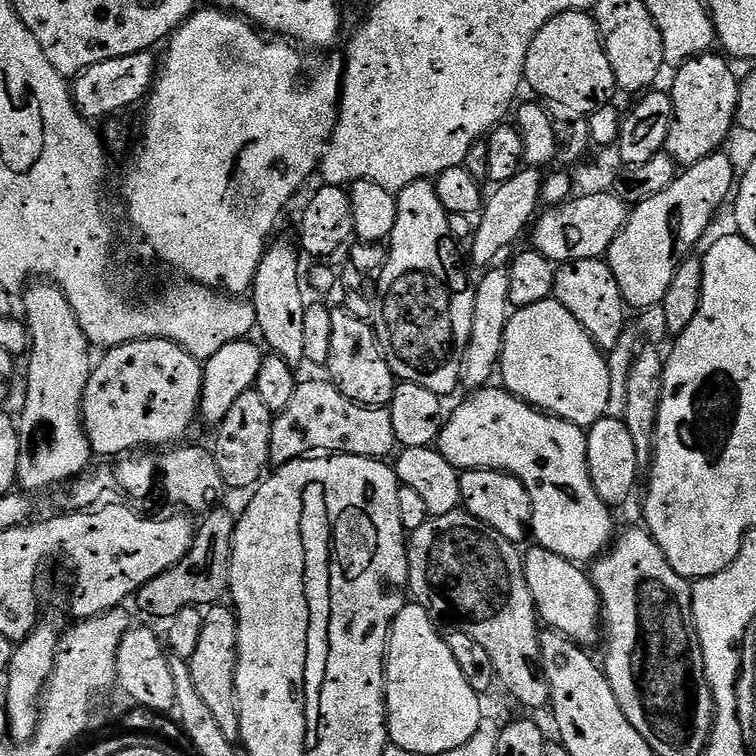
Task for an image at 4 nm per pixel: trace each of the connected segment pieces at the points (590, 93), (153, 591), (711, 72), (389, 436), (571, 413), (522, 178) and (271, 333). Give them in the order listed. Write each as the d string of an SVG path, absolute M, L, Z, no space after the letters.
M567 12L558 14L558 18L550 18L542 30L538 30L538 38L530 42L530 50L526 54L524 78L527 87L532 87L545 101L562 102L562 106L570 106L576 112L591 114L602 104L609 103L612 95L617 95L614 70L610 70L610 58L606 58L604 42L600 35L600 26L587 12Z
M217 506L203 517L204 520L195 529L192 545L188 553L170 570L158 574L158 578L150 578L146 586L142 586L134 597L134 603L148 616L156 620L171 621L178 610L212 606L225 599L229 591L228 579L232 569L232 539L236 529L237 517L223 506Z
M715 51L705 52L675 69L676 77L670 87L672 125L664 151L676 160L677 165L696 164L702 158L721 151L732 128L734 132L741 81L738 76L736 80L735 70L727 64L729 61L723 55L716 55Z
M329 381L297 384L294 398L290 398L290 404L284 410L275 413L272 422L270 450L272 451L272 460L277 465L289 464L292 460L307 457L309 454L343 454L371 460L384 460L388 458L388 455L391 457L397 448L394 425L390 423L390 414L387 408L371 408L365 404L354 402L350 398L346 398L346 394L339 392L336 385Z
M555 298L542 302L534 302L534 306L515 309L509 315L506 334L504 335L504 349L500 352L498 376L501 376L503 387L513 392L519 400L525 400L541 412L549 416L557 416L579 428L589 429L593 424L603 420L608 415L610 402L610 370L608 357L592 341L592 336L562 306Z
M525 166L518 174L514 174L514 178L499 181L493 187L496 189L492 193L490 191L487 193L470 237L472 260L480 267L480 270L487 269L495 261L492 259L499 252L506 251L523 232L525 235L529 231L530 225L535 221L538 209L542 204L540 194L543 185L544 176L541 169Z
M280 239L271 241L263 254L250 289L250 303L255 310L257 331L261 332L265 340L263 343L266 346L268 344L267 349L273 355L283 358L295 370L305 356L303 323L308 304L304 300L300 282L299 253L294 244L292 246L288 241Z

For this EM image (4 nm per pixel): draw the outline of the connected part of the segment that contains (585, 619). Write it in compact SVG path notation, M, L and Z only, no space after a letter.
M532 546L529 552L523 553L524 569L526 570L526 582L530 586L530 594L536 603L537 617L549 629L569 636L571 640L575 640L581 646L589 646L596 639L602 636L602 609L600 606L600 596L596 593L596 588L592 584L592 577L587 571L584 572L579 563L562 558L558 554L554 554L550 550L539 546Z

